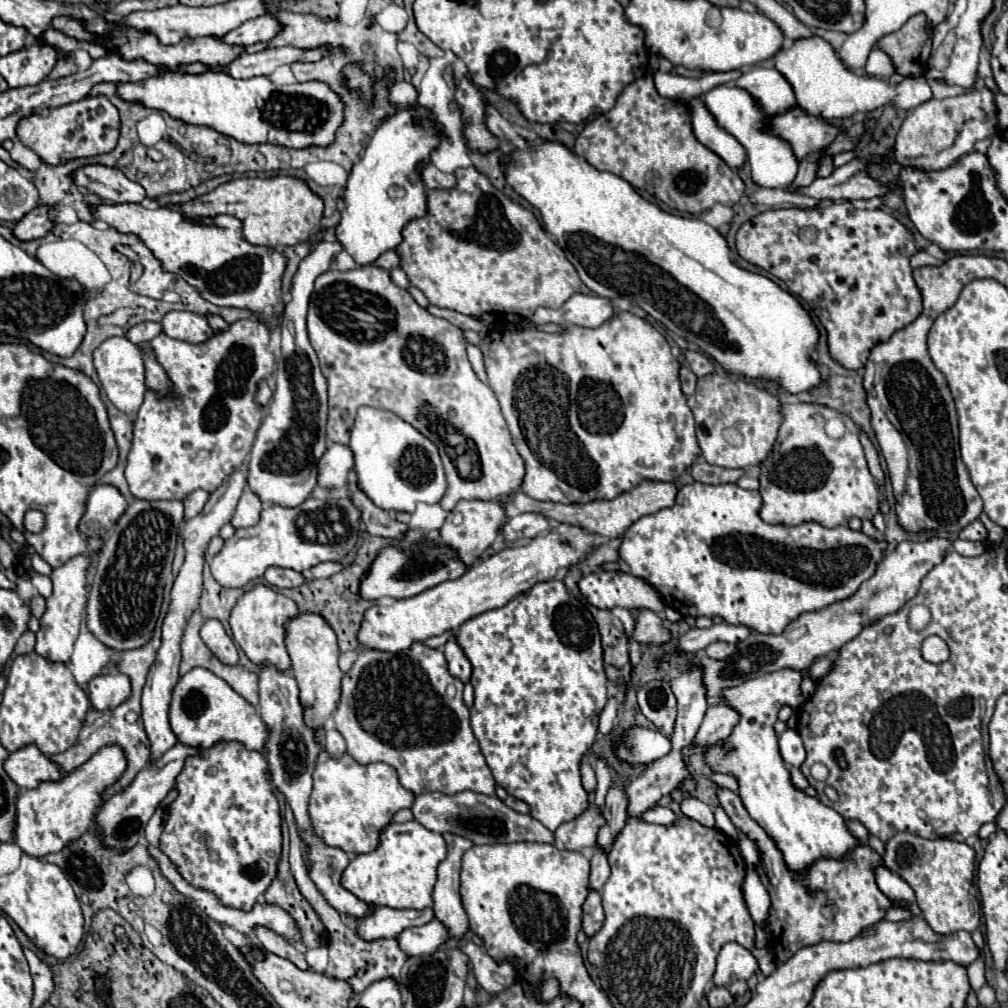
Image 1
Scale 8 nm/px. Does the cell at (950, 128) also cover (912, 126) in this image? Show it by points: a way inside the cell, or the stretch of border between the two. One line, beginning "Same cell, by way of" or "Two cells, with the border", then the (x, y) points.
Same cell, by way of (951, 137)

